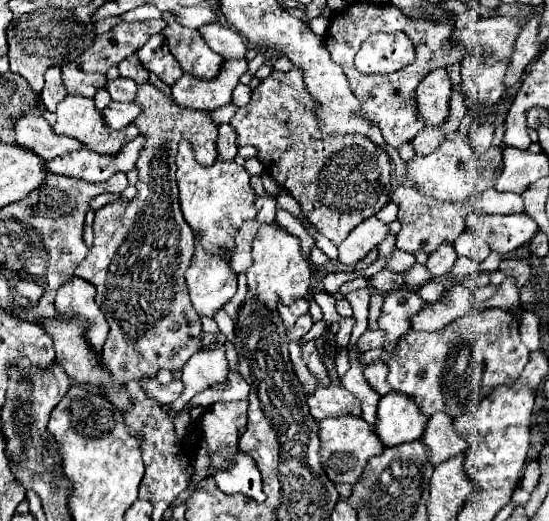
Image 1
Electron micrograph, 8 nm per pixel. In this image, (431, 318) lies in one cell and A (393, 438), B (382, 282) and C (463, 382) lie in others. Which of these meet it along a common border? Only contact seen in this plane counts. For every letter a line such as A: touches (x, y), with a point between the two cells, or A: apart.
A: apart
B: apart
C: touches (443, 327)

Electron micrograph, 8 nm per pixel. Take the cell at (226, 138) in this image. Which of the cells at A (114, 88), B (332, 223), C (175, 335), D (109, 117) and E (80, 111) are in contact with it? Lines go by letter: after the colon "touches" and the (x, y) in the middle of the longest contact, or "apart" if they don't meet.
A: apart
B: touches (235, 133)
C: touches (214, 143)
D: apart
E: apart

